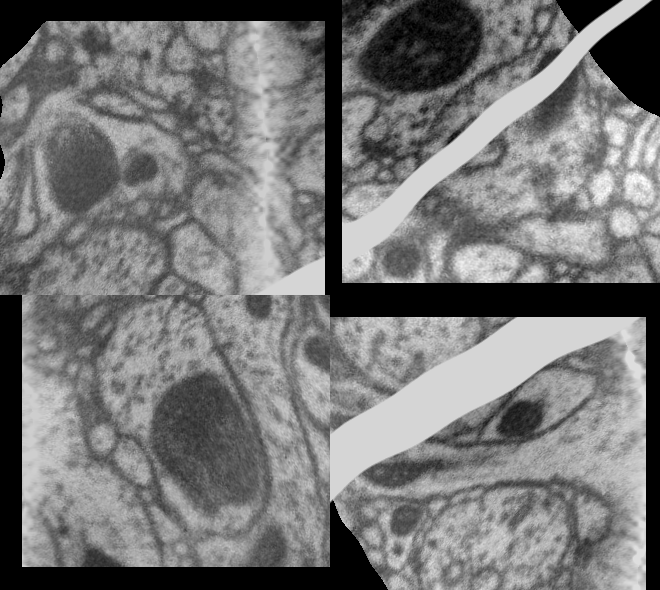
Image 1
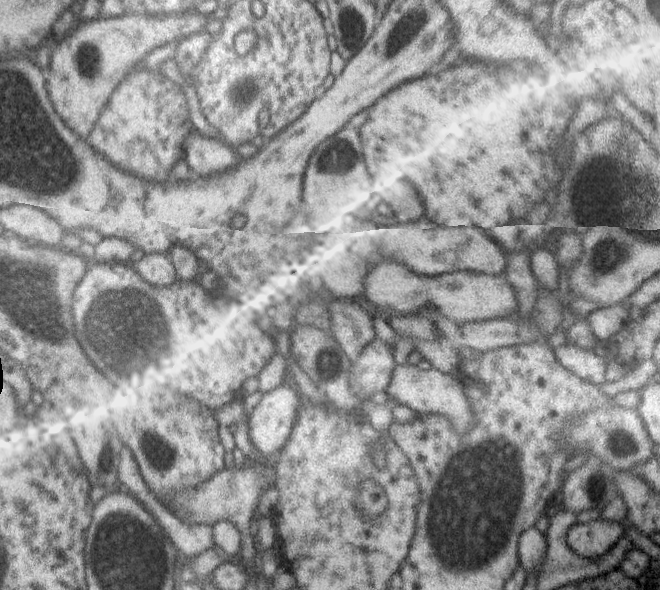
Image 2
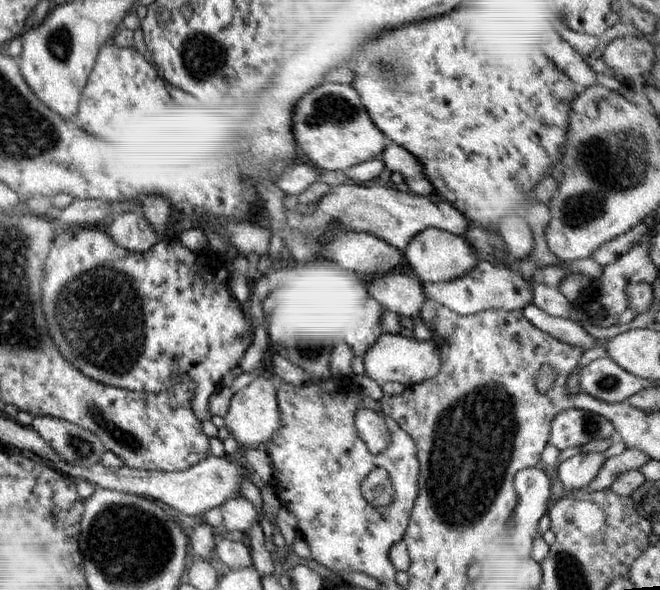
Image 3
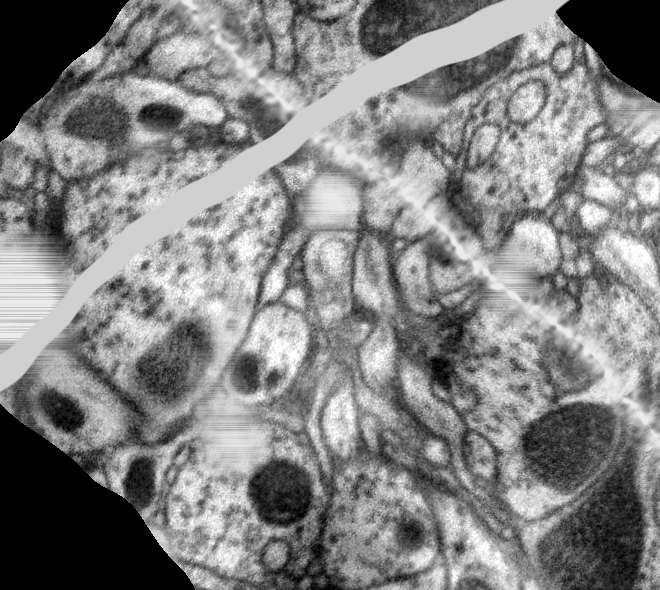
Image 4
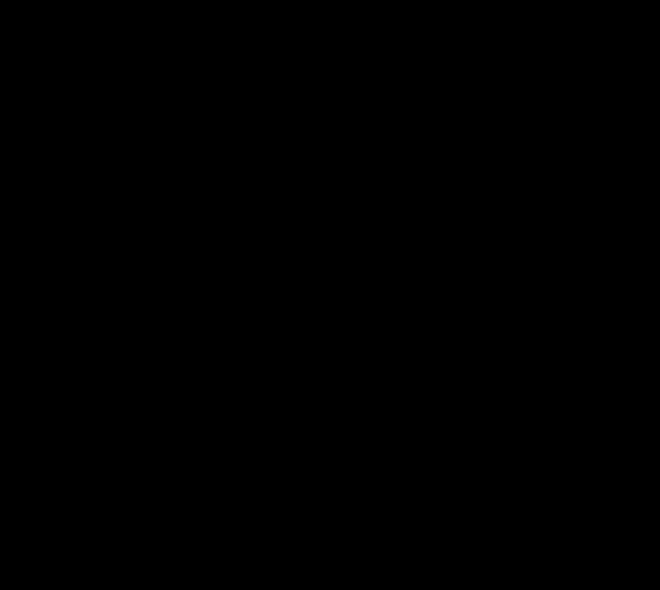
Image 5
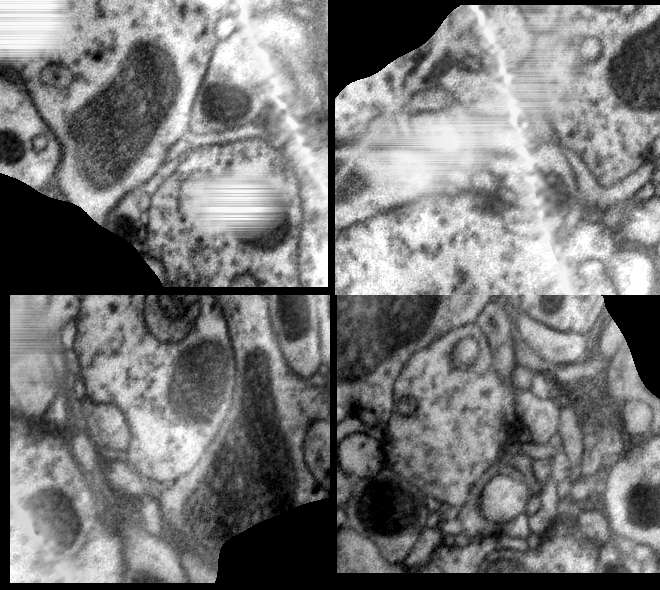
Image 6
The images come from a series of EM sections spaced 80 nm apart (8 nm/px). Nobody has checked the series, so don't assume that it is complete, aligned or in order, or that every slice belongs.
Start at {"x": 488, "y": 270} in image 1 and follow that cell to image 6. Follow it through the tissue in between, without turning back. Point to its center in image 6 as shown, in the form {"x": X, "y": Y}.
{"x": 502, "y": 498}

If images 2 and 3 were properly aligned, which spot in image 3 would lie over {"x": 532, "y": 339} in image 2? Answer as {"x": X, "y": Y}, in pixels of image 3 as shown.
{"x": 506, "y": 300}

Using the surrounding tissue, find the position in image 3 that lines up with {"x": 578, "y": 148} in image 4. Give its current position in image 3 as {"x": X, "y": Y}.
{"x": 304, "y": 518}

